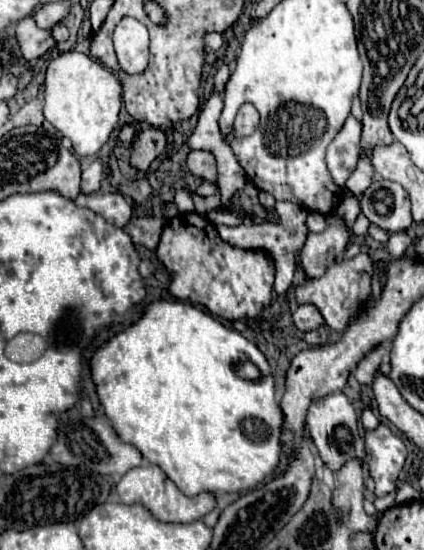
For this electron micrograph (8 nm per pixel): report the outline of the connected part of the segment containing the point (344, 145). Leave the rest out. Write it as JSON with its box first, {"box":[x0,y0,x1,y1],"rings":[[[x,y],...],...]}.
{"box":[326,115,362,189],"rings":[[[350,115],[342,131],[328,145],[328,151],[326,151],[328,171],[332,175],[334,185],[338,185],[340,189],[346,185],[348,177],[356,169],[360,137],[362,137],[362,123],[354,115]]]}

